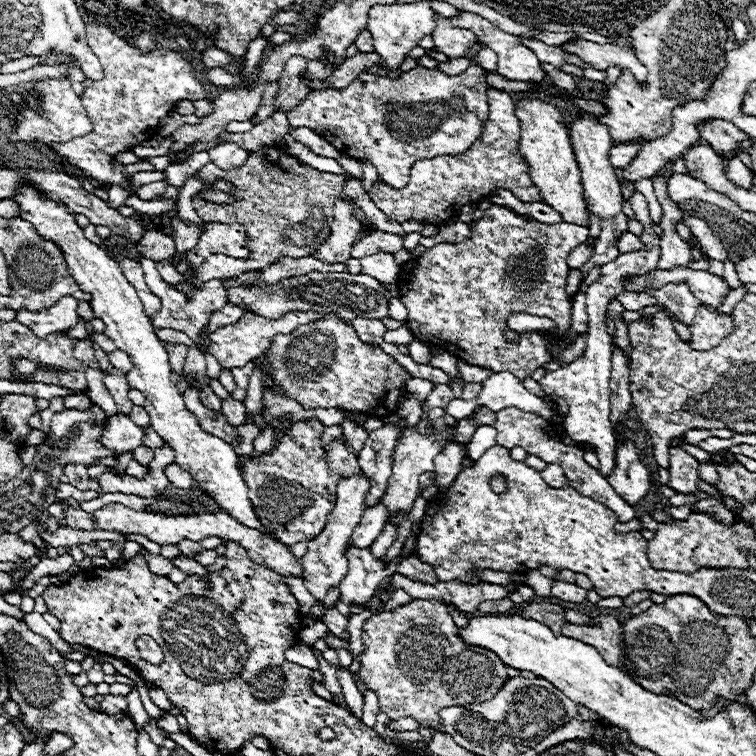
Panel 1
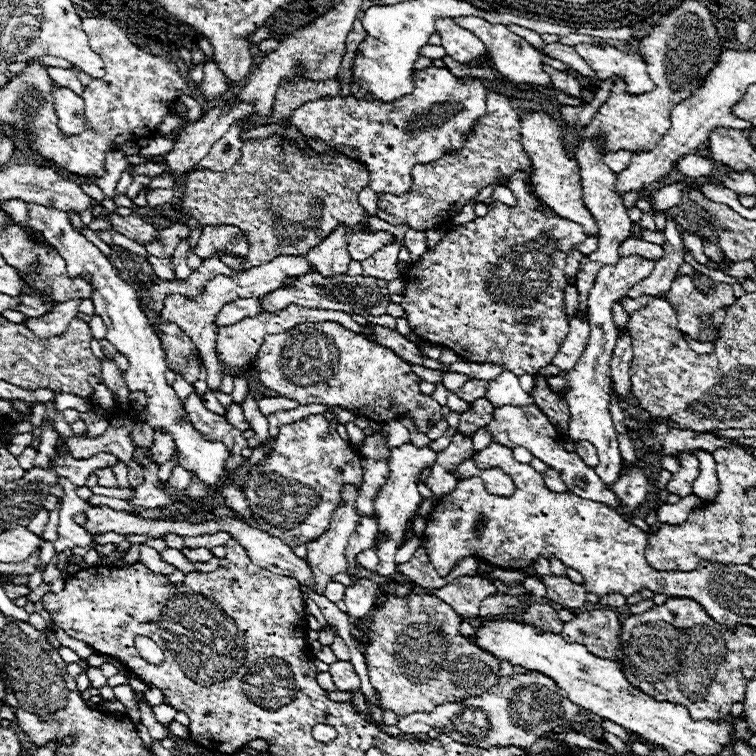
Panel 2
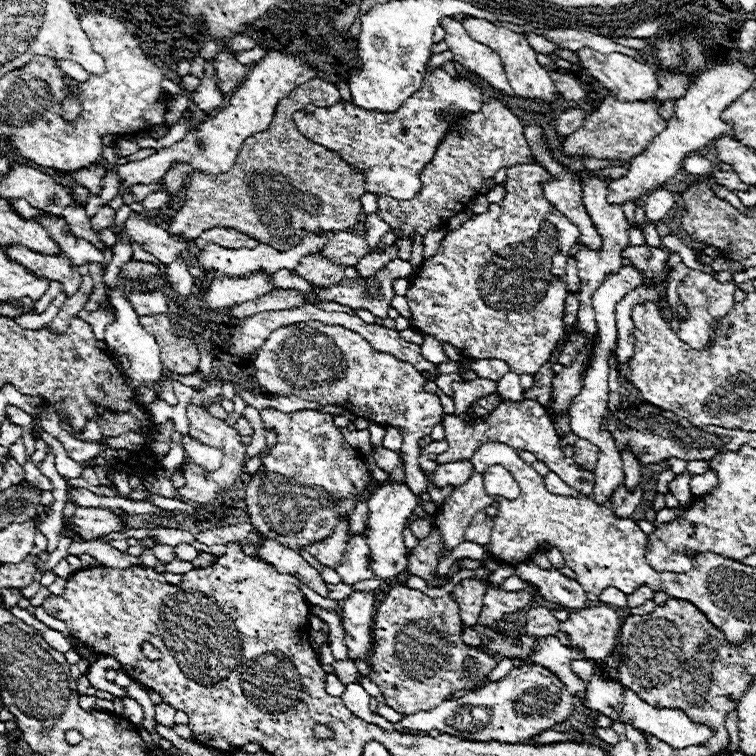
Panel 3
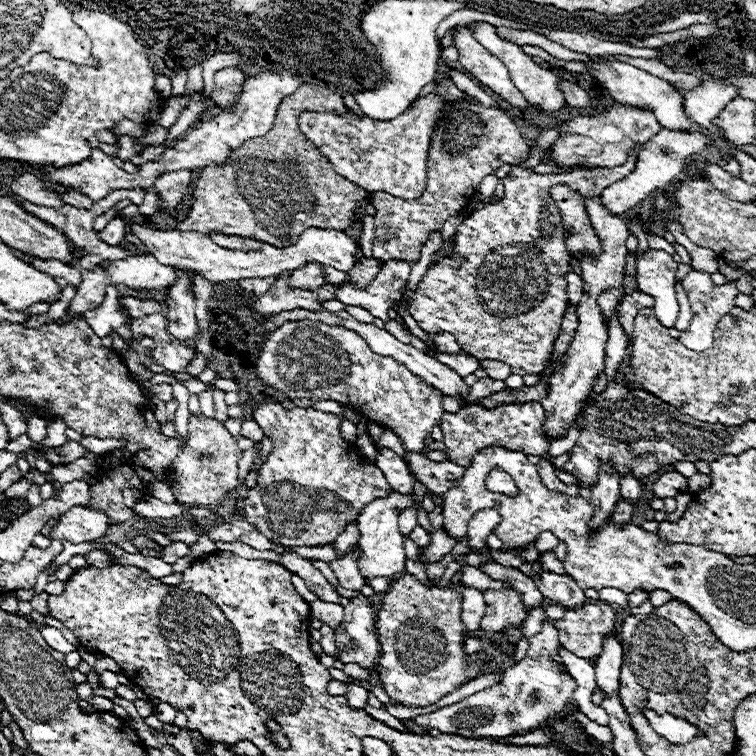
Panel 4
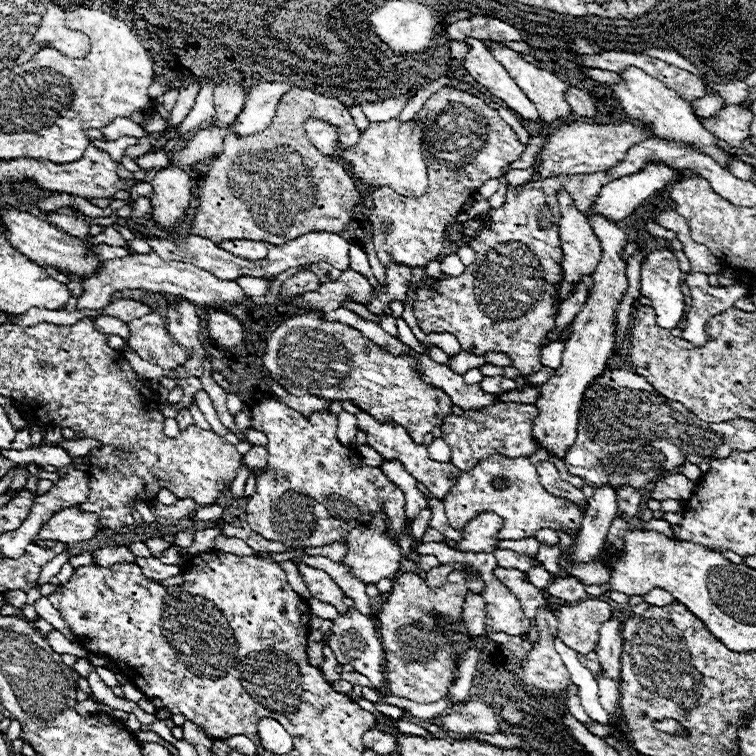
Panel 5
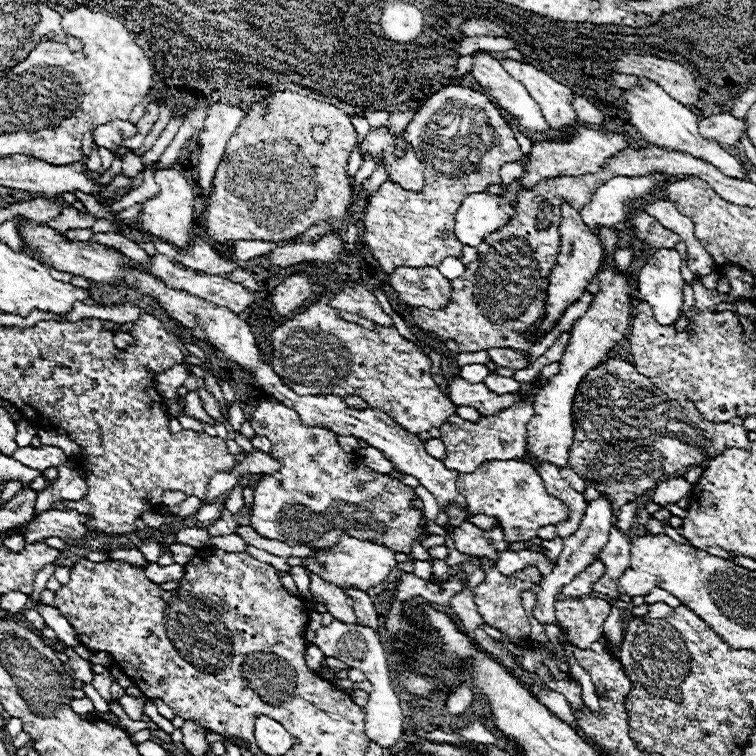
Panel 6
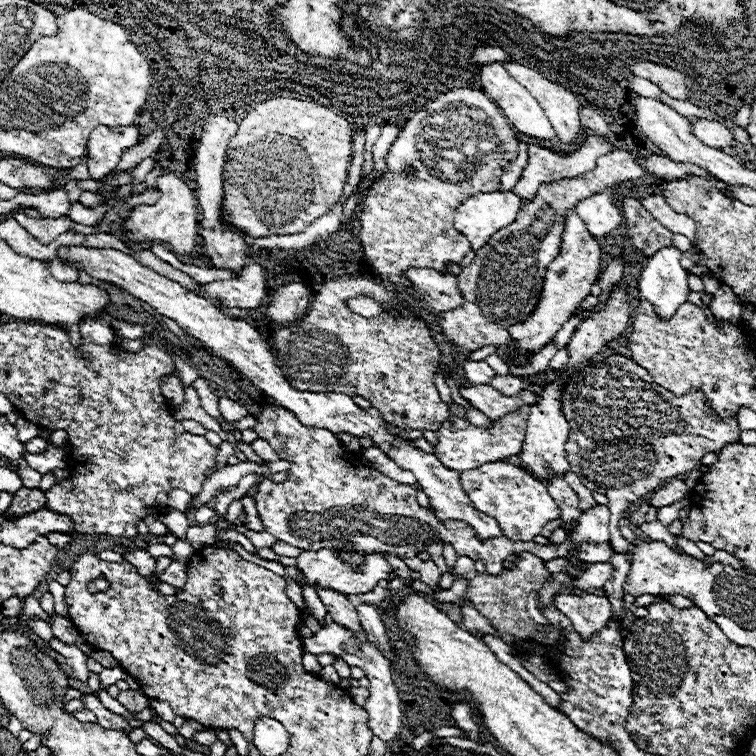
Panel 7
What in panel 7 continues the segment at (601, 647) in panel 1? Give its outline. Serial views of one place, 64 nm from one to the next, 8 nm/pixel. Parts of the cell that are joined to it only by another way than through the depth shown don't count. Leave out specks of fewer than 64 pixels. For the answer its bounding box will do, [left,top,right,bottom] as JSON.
[554,594,612,640]

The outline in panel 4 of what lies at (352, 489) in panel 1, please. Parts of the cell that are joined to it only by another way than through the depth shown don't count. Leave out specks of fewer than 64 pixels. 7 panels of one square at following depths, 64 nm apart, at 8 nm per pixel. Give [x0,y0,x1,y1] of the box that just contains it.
[290,544,338,562]

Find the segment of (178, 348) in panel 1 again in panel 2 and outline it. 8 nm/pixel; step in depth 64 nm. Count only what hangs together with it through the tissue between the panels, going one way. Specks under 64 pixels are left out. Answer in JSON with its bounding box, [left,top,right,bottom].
[174,372,194,402]

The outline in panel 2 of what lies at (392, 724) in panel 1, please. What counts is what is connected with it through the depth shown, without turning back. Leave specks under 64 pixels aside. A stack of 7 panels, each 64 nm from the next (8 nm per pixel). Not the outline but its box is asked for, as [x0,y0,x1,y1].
[396,674,580,750]

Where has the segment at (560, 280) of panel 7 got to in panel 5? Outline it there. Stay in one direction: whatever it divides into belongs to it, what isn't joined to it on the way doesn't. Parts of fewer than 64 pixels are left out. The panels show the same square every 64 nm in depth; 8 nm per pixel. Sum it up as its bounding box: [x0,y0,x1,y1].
[558,190,602,300]

